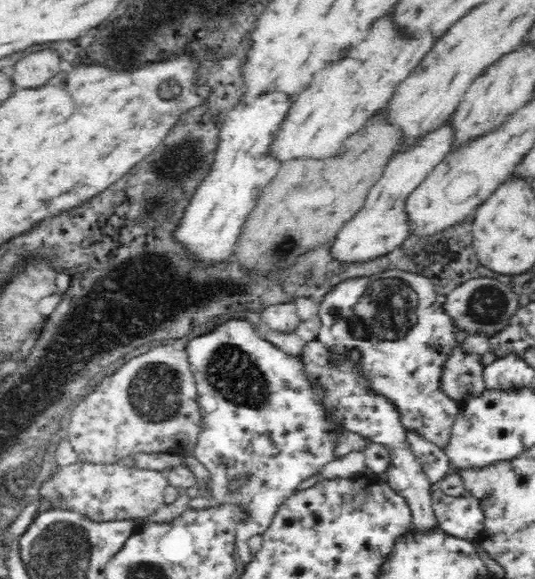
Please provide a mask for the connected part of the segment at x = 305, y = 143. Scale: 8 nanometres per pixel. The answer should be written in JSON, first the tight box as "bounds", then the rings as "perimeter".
{"bounds":[269,18,433,162],"perimeter":[[[389,18],[377,22],[357,50],[329,66],[329,70],[319,70],[317,78],[313,78],[313,86],[293,100],[269,144],[269,156],[285,162],[291,158],[321,160],[337,154],[343,142],[363,128],[375,110],[385,106],[385,98],[393,94],[397,82],[413,72],[413,66],[429,52],[429,46],[433,46],[431,38],[417,38],[417,42],[411,44],[397,42]]]}

